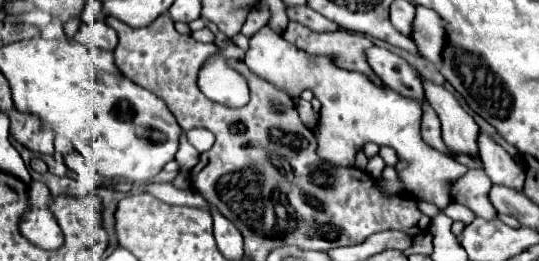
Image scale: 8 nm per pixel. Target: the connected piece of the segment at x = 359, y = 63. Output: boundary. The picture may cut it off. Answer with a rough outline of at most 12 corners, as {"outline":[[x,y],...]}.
{"outline":[[289,22],[283,38],[339,68],[381,82],[365,60],[373,42],[361,34],[313,32]]}

